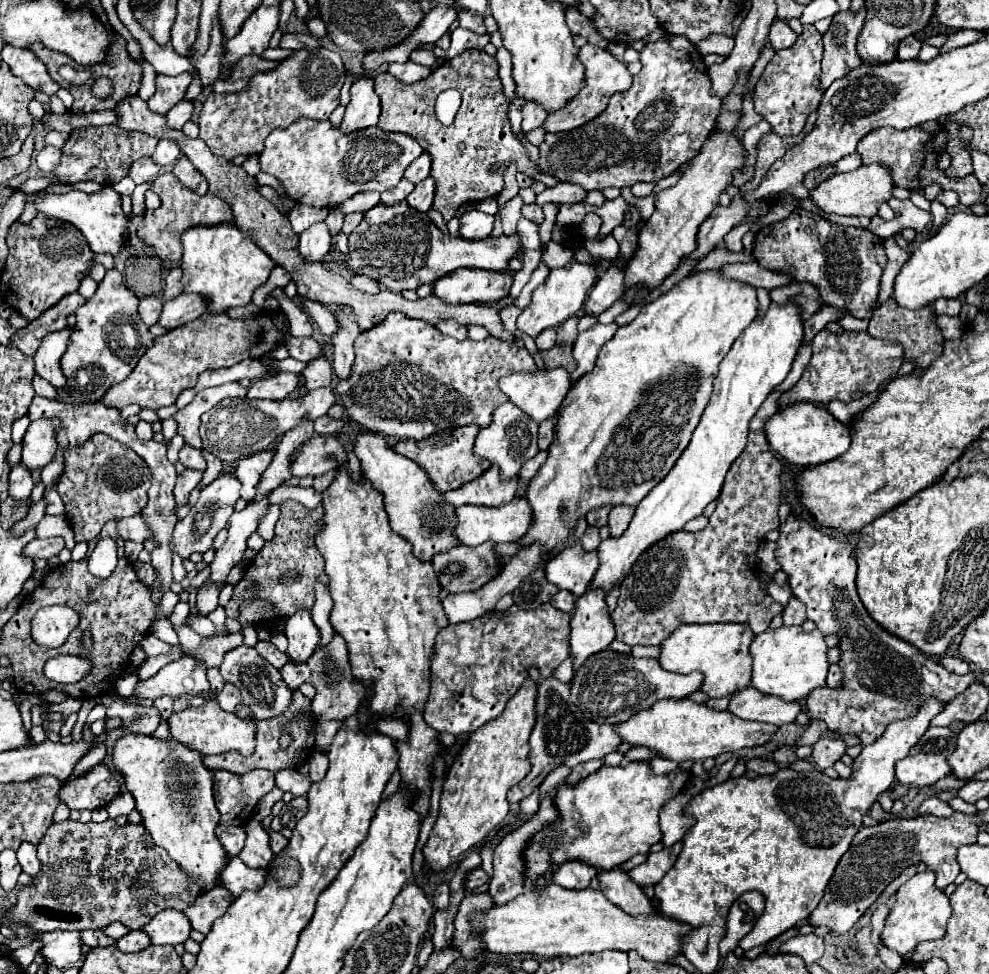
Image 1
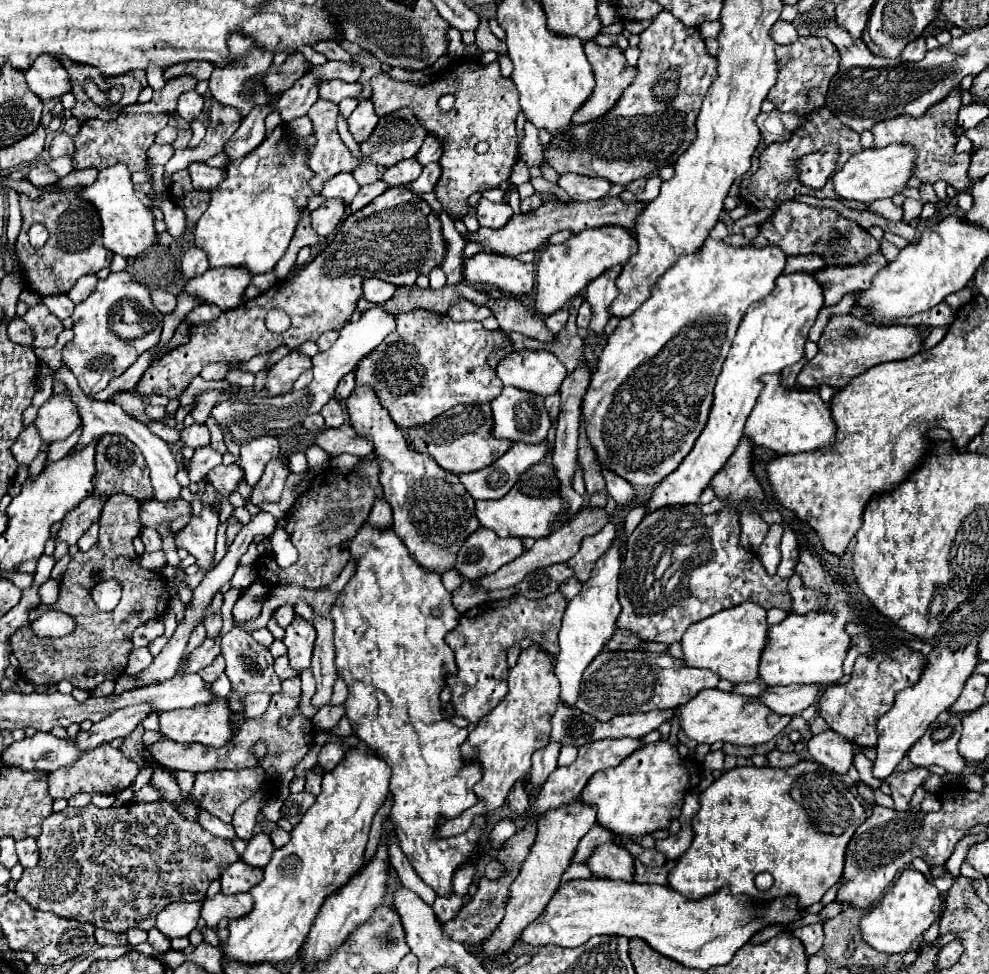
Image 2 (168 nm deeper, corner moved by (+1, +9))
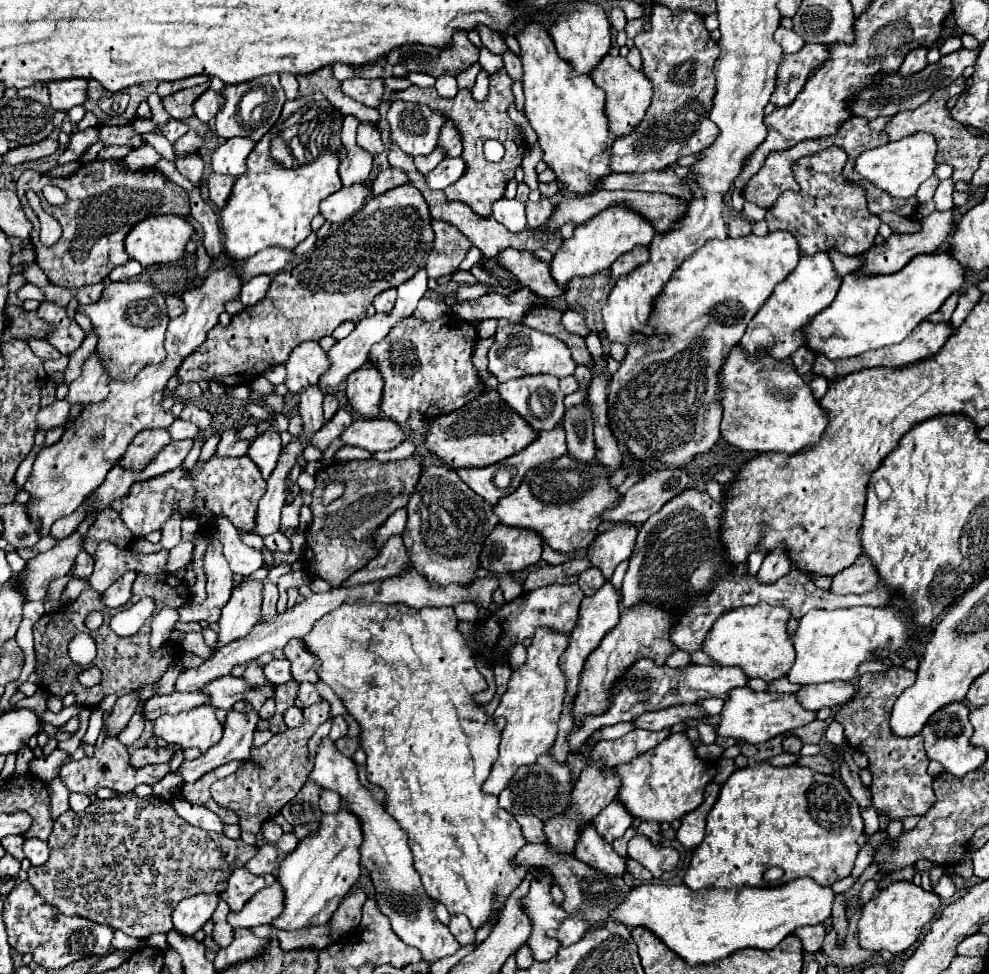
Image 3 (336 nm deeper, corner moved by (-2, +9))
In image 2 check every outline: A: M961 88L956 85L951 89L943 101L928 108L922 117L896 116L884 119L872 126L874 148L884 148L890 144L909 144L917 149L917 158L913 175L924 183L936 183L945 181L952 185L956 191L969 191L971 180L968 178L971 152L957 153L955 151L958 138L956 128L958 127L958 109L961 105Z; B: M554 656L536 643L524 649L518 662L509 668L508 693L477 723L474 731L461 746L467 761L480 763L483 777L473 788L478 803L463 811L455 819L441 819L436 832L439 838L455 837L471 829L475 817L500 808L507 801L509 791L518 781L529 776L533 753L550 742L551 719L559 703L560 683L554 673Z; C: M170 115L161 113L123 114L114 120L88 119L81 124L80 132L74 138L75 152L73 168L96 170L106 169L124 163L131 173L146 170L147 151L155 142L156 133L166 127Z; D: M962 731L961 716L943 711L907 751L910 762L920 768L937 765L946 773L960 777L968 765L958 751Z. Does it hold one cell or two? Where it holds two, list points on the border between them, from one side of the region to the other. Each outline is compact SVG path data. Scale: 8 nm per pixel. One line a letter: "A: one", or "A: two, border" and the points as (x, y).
A: one
B: one
C: one
D: one

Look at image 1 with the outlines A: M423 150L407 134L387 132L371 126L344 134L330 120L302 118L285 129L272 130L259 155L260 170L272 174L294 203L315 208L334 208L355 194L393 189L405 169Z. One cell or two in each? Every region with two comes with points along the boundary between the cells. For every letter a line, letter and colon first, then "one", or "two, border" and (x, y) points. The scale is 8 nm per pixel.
A: one

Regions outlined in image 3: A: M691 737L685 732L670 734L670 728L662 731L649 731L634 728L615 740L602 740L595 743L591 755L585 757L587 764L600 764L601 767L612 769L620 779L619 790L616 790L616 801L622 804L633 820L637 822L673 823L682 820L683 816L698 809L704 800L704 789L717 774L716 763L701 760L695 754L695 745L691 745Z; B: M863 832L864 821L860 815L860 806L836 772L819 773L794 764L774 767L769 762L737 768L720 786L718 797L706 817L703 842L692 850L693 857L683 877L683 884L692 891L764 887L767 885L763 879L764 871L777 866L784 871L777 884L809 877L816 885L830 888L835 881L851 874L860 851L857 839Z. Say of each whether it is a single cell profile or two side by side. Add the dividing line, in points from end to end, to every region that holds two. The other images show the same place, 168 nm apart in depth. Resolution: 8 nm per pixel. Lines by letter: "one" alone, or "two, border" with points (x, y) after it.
A: two, border (670, 734), (632, 760), (616, 764), (611, 768)
B: one

